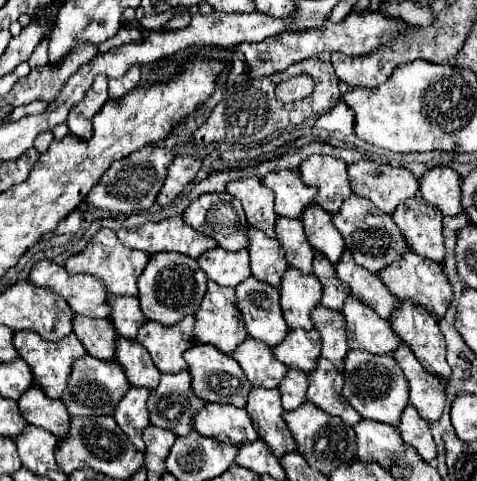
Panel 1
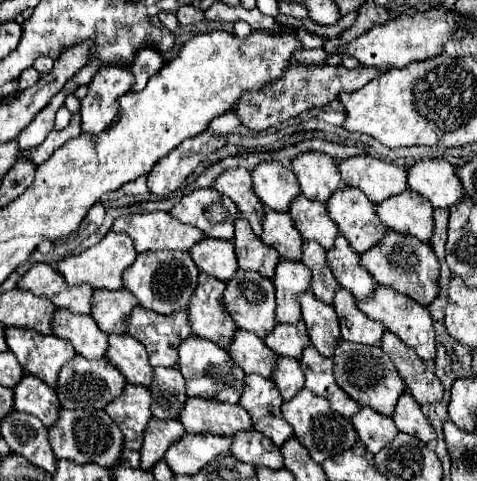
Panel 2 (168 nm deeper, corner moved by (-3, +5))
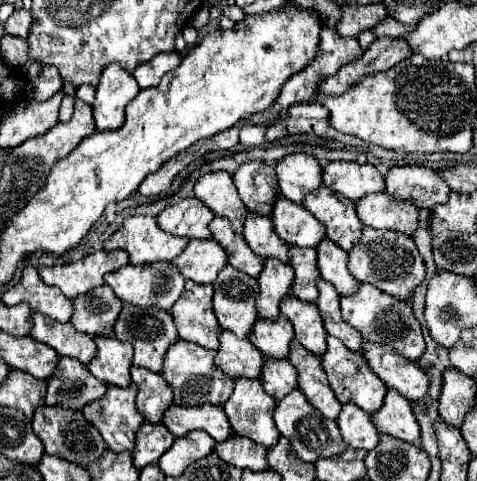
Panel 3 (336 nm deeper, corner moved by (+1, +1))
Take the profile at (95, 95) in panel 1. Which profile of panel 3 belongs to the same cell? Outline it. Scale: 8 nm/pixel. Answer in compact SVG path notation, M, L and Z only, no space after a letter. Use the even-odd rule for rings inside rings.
M109 65L97 85L93 117L97 129L119 129L125 123L125 107L139 93L139 85L131 73L119 65Z

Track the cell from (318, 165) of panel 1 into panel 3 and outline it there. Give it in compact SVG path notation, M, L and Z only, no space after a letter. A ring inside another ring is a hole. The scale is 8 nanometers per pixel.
M293 153L277 161L275 175L279 183L279 195L303 203L303 197L321 185L321 165L307 153Z

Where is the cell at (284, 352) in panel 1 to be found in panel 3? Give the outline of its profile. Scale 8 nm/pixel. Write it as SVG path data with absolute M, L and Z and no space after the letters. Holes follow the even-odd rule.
M283 315L277 317L275 321L257 319L247 339L251 339L251 343L255 343L263 355L275 359L287 359L287 349L293 339L293 329L287 317Z

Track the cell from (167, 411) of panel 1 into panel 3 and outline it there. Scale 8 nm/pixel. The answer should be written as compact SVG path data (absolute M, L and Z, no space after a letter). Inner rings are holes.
M131 367L131 379L137 385L137 397L135 405L139 413L151 421L159 423L163 413L171 407L173 403L173 393L169 385L165 385L163 377L159 373L153 373L143 367Z

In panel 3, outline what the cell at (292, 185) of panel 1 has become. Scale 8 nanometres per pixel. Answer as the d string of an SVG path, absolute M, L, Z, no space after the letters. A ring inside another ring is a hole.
M247 161L233 173L233 183L241 201L251 213L271 215L273 201L279 197L275 167L265 161Z

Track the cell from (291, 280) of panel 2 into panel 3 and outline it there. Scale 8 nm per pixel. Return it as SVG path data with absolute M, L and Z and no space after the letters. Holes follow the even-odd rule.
M263 259L263 271L257 277L259 297L257 297L257 313L263 319L279 317L279 301L283 295L291 291L293 269L289 263L281 263L275 259Z

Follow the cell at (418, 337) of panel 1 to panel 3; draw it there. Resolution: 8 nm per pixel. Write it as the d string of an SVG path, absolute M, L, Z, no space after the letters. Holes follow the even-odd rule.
M359 283L357 293L341 297L341 313L343 313L343 321L361 333L363 341L391 345L397 353L401 353L403 357L407 357L411 361L417 361L425 353L421 325L415 319L413 309L407 301L391 297L369 283Z

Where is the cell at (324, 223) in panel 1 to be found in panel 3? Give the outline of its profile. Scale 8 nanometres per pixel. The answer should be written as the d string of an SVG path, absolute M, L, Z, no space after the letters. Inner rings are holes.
M283 197L275 201L271 221L275 233L289 245L315 247L325 237L323 225L303 205L295 205Z

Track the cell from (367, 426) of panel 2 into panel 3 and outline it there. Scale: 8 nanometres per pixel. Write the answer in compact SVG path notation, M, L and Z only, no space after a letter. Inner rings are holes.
M345 403L337 417L337 425L341 431L343 441L353 449L375 449L379 441L379 433L375 433L373 425L369 423L369 415L359 409L355 403Z

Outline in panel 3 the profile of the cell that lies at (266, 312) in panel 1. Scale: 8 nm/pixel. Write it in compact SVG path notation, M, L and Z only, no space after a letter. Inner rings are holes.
M229 263L213 281L213 311L219 325L237 337L247 337L255 323L255 299L259 297L257 279L233 269Z

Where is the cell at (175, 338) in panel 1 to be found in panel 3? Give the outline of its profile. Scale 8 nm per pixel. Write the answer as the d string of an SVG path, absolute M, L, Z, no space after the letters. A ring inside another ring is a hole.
M123 305L113 331L115 331L115 339L133 345L133 349L135 349L133 365L147 367L147 369L151 369L155 373L159 373L159 369L161 369L163 353L177 339L175 323L171 321L171 315L167 311L163 311L163 309L159 309L159 307L143 309L143 307L135 307L135 305Z

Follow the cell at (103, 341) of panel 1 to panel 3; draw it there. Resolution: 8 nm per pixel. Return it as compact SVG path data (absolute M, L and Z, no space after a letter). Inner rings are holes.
M33 315L31 317L31 337L53 347L59 355L65 357L73 357L81 363L91 361L91 355L95 353L95 343L91 337L87 337L85 333L75 331L73 325L69 323L57 323L51 321L49 317L43 315Z

